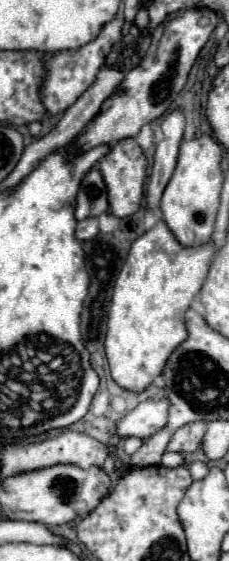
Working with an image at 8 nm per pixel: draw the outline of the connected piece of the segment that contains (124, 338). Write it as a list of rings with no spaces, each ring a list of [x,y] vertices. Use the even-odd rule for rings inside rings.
[[[164,222],[132,242],[114,286],[104,340],[110,374],[120,388],[130,392],[146,390],[162,374],[170,354],[188,338],[184,312],[204,284],[212,254],[212,242],[198,248],[178,244]]]

